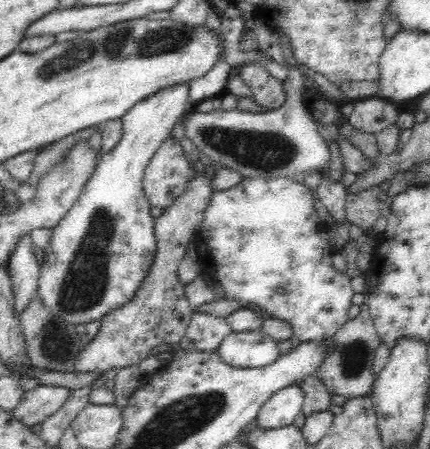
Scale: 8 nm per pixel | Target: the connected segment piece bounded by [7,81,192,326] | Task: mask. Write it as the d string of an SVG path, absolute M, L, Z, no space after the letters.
M177 82L158 89L154 94L131 106L122 116L122 136L116 148L108 154L103 153L93 175L89 176L83 192L65 218L52 230L51 248L47 263L41 266L36 260L35 244L31 232L20 236L18 242L7 261L13 295L14 309L18 314L24 310L32 295L38 291L46 307L52 314L61 315L67 323L72 325L87 324L92 319L100 320L103 314L133 297L139 282L148 274L150 264L154 262L156 254L154 239L154 219L150 214L150 203L146 201L142 177L150 159L160 148L160 145L170 133L182 114L192 105L190 102L190 83Z

